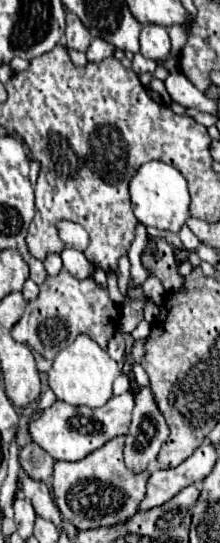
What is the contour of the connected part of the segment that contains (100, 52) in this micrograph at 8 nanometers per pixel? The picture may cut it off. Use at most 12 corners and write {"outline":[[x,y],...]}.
{"outline":[[94,38],[86,50],[90,62],[110,58],[114,46]]}

